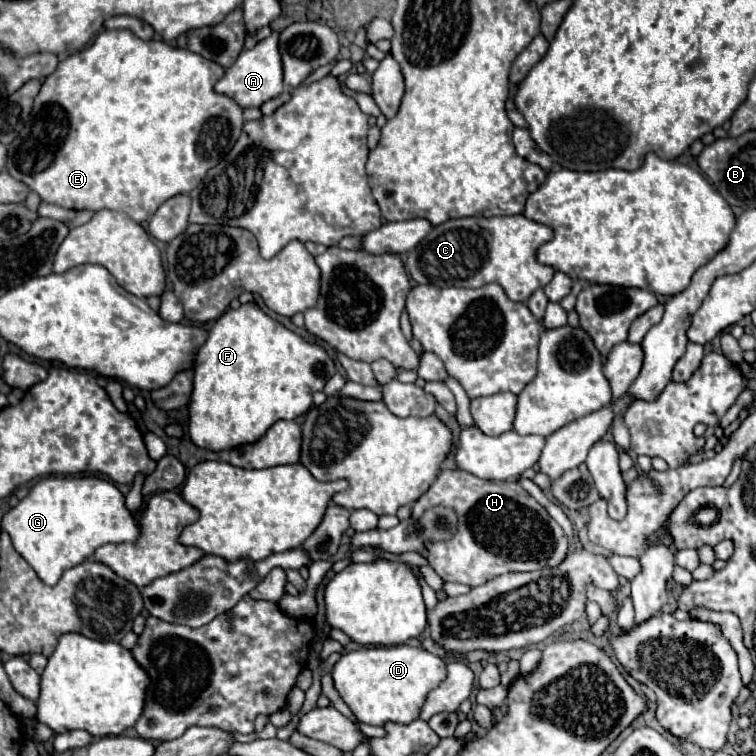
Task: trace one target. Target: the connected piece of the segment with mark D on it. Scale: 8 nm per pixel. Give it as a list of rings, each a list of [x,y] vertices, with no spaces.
[[[364,647],[342,653],[332,669],[334,687],[356,715],[368,725],[384,725],[386,721],[410,723],[418,719],[426,693],[446,677],[446,665],[440,657],[420,647]]]

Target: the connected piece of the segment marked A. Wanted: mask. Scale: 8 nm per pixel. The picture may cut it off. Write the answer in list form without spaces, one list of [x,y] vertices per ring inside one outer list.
[[[274,31],[268,39],[256,43],[252,49],[244,49],[242,55],[234,61],[234,65],[226,69],[224,77],[218,79],[218,83],[214,85],[214,91],[234,99],[242,109],[260,107],[268,99],[274,99],[282,91],[286,91],[282,83],[282,61],[280,61],[278,36],[279,33]]]

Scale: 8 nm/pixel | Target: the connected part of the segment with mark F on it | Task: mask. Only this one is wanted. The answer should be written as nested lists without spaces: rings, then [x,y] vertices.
[[[252,303],[240,309],[228,309],[210,329],[208,341],[194,359],[194,389],[188,403],[188,433],[196,447],[208,451],[228,451],[240,445],[256,443],[278,419],[296,419],[312,405],[314,391],[322,391],[326,379],[334,373],[334,361],[320,345],[306,343],[300,335],[288,331],[270,319]]]

